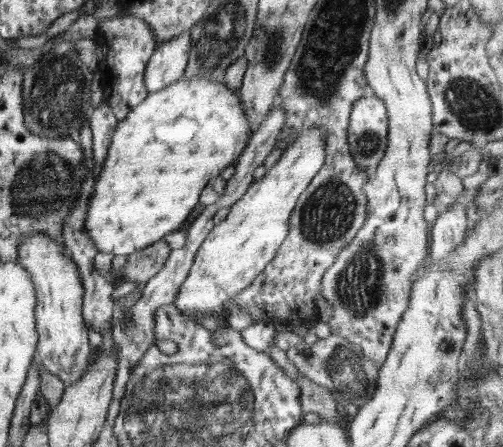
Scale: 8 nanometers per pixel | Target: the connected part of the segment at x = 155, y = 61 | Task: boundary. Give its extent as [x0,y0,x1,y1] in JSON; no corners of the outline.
[144,31,191,93]

